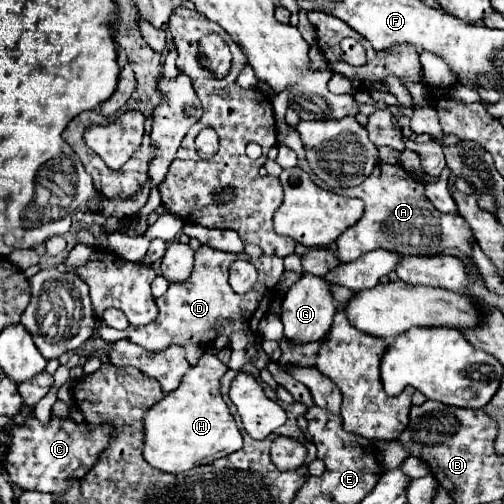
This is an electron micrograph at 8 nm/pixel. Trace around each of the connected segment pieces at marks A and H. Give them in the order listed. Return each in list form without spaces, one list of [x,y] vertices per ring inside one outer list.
[[[378,165],[362,185],[340,193],[358,197],[366,205],[362,219],[336,239],[340,261],[354,261],[374,249],[386,249],[398,255],[438,255],[446,247],[460,249],[472,261],[472,245],[476,239],[470,225],[460,215],[438,213],[424,197],[424,183],[418,183],[404,167]]]
[[[206,351],[196,367],[190,367],[188,373],[182,377],[182,383],[176,391],[164,395],[164,399],[160,403],[156,403],[152,409],[146,411],[144,417],[144,427],[146,427],[146,435],[144,435],[144,459],[164,471],[164,473],[184,473],[190,471],[192,467],[198,465],[208,465],[220,457],[226,457],[238,449],[242,449],[242,433],[236,427],[234,417],[230,415],[228,405],[224,403],[222,395],[220,395],[220,377],[228,371],[228,367],[224,367],[224,363],[210,351]]]

